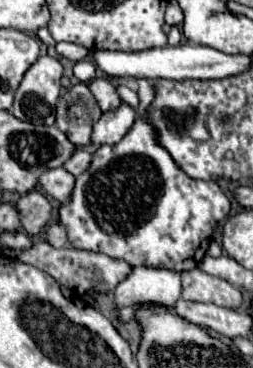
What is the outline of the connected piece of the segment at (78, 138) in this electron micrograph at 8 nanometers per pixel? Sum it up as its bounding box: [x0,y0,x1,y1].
[57,83,99,147]

